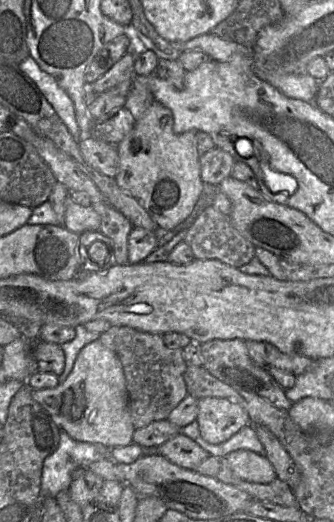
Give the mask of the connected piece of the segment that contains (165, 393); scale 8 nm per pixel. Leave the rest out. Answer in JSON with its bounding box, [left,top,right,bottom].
[98,326,188,430]

